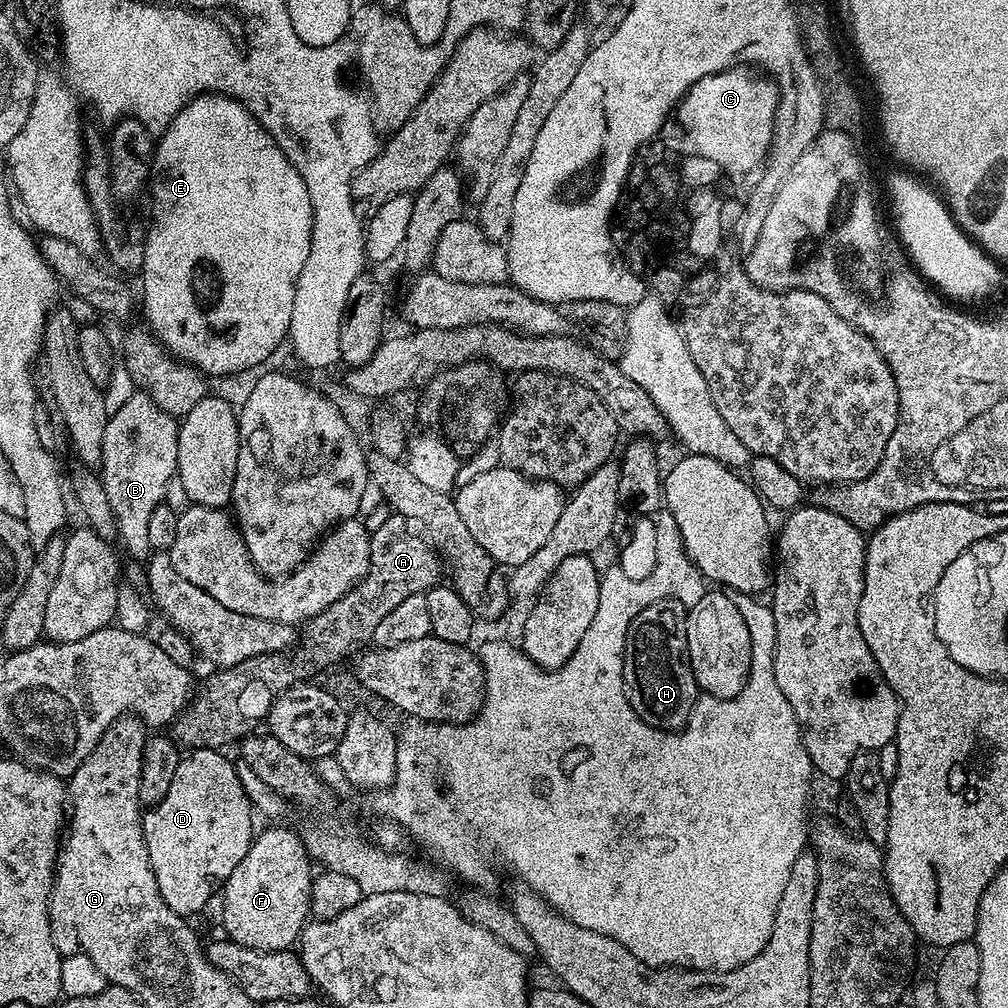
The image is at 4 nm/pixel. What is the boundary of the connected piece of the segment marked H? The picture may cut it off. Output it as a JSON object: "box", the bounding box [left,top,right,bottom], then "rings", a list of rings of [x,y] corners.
{"box":[624,600,698,728],"rings":[[[659,600],[639,612],[626,634],[624,693],[642,722],[652,728],[683,728],[698,695],[688,657],[688,613],[676,600]]]}

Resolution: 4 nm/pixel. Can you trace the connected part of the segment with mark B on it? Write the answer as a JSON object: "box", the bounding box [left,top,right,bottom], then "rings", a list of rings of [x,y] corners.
{"box":[102,390,180,553],"rings":[[[137,390],[118,411],[109,415],[106,422],[106,434],[102,438],[102,479],[106,498],[110,498],[110,506],[114,510],[116,519],[120,522],[119,539],[124,540],[126,547],[147,553],[150,549],[150,537],[146,529],[150,523],[150,514],[158,505],[164,503],[166,486],[170,478],[176,475],[178,462],[178,434],[180,426],[177,417],[166,414],[162,406],[158,406],[150,397]]]}

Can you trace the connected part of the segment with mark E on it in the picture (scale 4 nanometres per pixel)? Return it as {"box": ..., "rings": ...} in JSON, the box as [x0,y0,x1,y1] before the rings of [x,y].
{"box":[142,92,312,378],"rings":[[[204,92],[200,96],[195,96],[178,115],[170,122],[170,126],[159,133],[158,139],[154,144],[152,154],[152,175],[150,177],[150,192],[152,188],[152,225],[149,226],[148,232],[143,237],[144,241],[144,266],[142,269],[142,277],[144,276],[144,316],[148,319],[147,327],[151,329],[157,340],[176,357],[177,360],[184,361],[185,364],[192,364],[199,372],[203,372],[209,378],[215,376],[232,376],[235,372],[244,372],[247,368],[256,368],[263,360],[268,360],[276,352],[276,347],[280,343],[285,343],[288,327],[290,326],[290,318],[294,314],[294,294],[296,293],[296,283],[298,282],[298,274],[302,274],[302,266],[306,266],[306,258],[310,258],[310,238],[312,237],[312,206],[310,204],[310,190],[306,186],[306,182],[302,182],[302,174],[298,174],[298,170],[294,170],[294,166],[290,162],[290,158],[286,158],[286,154],[278,146],[278,142],[274,142],[274,138],[262,127],[254,118],[254,114],[250,114],[250,110],[242,102],[238,102],[233,96],[224,96],[221,92]]]}

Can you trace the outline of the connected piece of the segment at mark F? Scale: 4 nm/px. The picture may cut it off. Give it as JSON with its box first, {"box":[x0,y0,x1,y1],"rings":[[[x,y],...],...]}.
{"box":[222,828,314,952],"rings":[[[268,828],[257,835],[252,841],[250,850],[238,866],[234,866],[234,874],[228,876],[222,889],[224,895],[224,932],[227,939],[235,944],[246,946],[250,950],[259,952],[283,952],[291,949],[299,941],[304,925],[310,920],[310,890],[314,864],[305,841],[300,841],[296,832],[288,828],[280,828],[275,832]]]}

